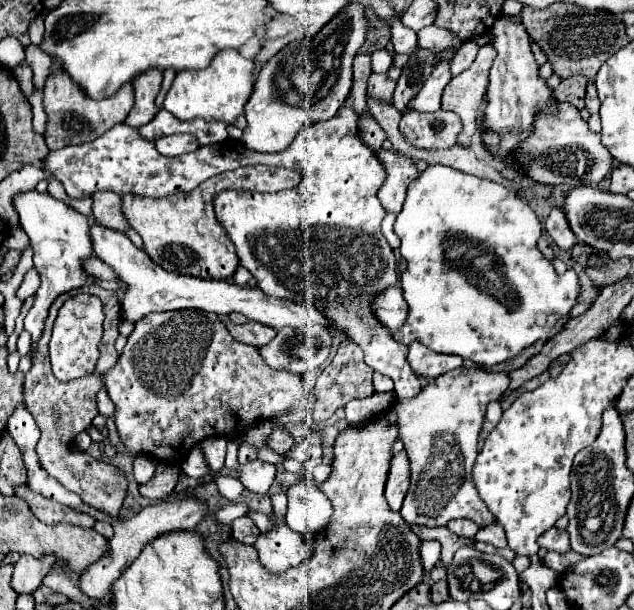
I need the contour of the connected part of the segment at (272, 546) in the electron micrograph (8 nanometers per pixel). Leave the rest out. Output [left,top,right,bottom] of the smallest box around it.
[255,493,312,572]

